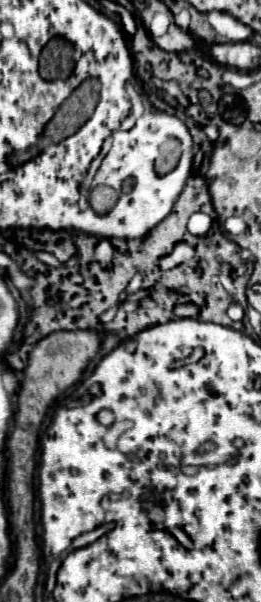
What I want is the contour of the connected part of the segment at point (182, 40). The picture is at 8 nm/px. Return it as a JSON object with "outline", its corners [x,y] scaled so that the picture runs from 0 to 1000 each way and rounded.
{"outline":[[[659,40],[628,60],[582,63],[582,70],[590,70],[605,80],[636,83],[636,86],[697,86],[697,83],[728,83],[728,80],[743,76],[736,60],[713,56],[713,53],[697,53],[674,40]]]}

